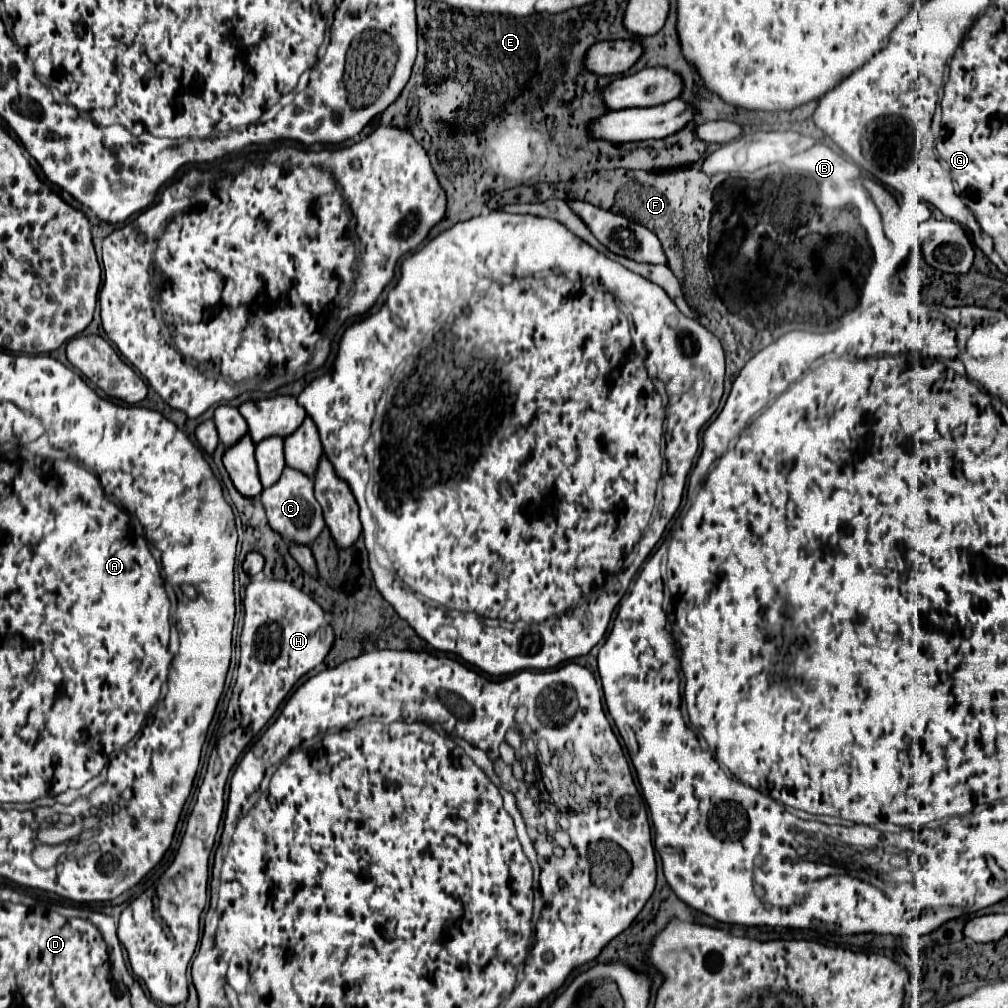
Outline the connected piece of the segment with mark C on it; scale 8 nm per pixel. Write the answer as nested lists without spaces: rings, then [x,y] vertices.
[[[286,467],[282,477],[278,479],[276,485],[268,487],[262,491],[260,501],[266,509],[266,517],[270,527],[282,535],[282,539],[286,543],[296,541],[298,545],[312,545],[314,539],[322,533],[324,529],[324,517],[322,517],[322,509],[314,497],[314,489],[312,489],[314,481],[310,477],[306,477],[304,473]]]

